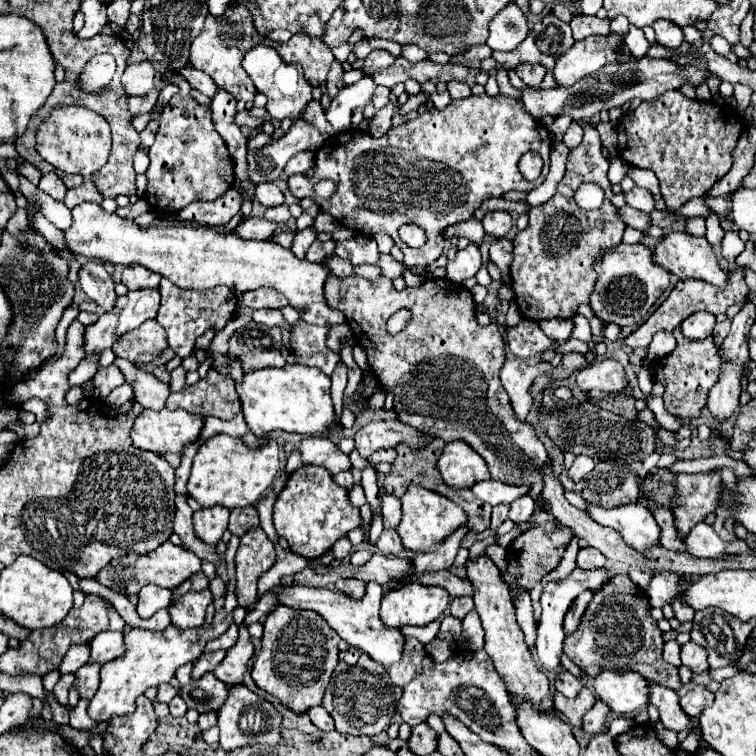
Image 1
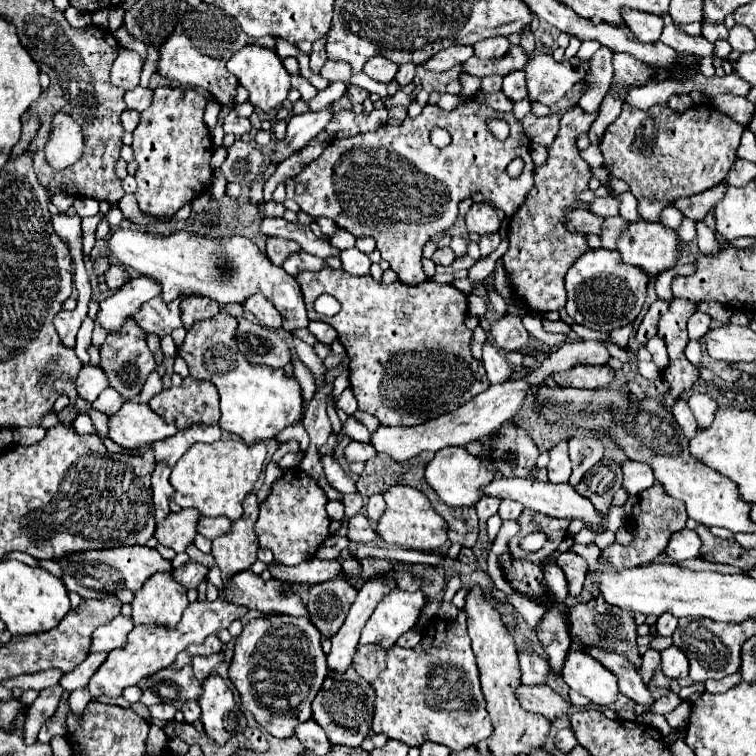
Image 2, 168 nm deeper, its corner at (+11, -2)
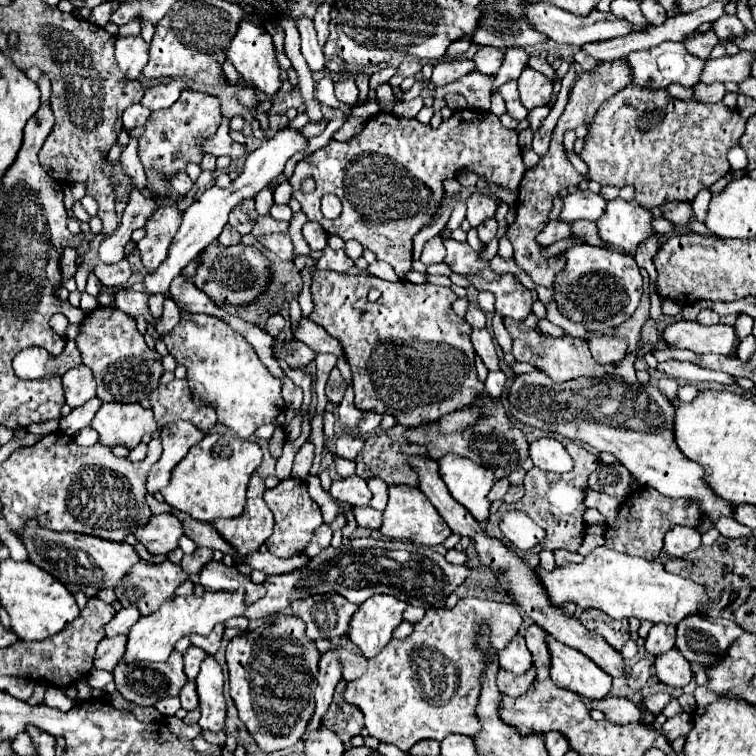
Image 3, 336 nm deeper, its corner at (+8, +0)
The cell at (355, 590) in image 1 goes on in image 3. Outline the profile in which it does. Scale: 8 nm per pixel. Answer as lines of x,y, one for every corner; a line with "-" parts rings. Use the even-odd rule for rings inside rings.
316,594
292,604
292,614
304,620
310,640
336,638
346,634
356,604
350,604
340,594

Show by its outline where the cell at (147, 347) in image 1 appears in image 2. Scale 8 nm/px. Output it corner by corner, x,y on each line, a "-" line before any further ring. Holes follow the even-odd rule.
129,320
119,332
109,334
101,346
101,368
109,378
109,386
113,386
121,396
125,396
125,400
135,400
145,384
147,374
155,370
155,360
151,350
147,348
145,338
147,338
147,332
143,332
141,326

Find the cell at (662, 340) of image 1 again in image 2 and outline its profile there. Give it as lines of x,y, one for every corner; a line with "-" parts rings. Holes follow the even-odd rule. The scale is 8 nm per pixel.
656,335
645,344
645,348
651,352
651,356
653,356
653,362
657,364
657,368
659,370
663,370
665,366
667,366
667,362
669,362
669,358
667,358
667,346
665,346
665,342
661,340
661,338

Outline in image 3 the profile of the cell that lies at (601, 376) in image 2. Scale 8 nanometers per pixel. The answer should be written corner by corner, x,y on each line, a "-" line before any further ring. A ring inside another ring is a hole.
534,312
520,322
504,318
504,328
512,336
512,356
516,358
516,362
528,362
528,364
536,366
538,370
546,372
554,382
566,382
566,380
580,378
580,376
592,378
596,360
592,358
592,354
588,350
588,342
584,338
572,338
568,334
564,334
560,338
552,338
552,336
540,332
538,322
540,322
540,318

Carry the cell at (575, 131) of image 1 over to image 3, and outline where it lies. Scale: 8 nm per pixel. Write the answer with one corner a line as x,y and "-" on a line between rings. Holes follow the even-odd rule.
562,88
562,90
560,90
560,94
558,94
558,100
556,100
554,108
550,110
548,118
542,122
542,128
540,128
540,130
534,134
532,150
534,150
538,156
542,156
542,154
548,150
548,144
550,144
552,130
554,130
554,126
556,126
556,120
560,118
560,114
562,114
562,110
564,110
564,106
566,106
568,92
570,92
570,90
566,90
566,88

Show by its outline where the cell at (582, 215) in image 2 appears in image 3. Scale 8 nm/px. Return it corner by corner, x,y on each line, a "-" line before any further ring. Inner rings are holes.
552,220
544,226
544,232
540,232
538,242
544,246
550,246
556,240
568,238
570,236
570,224
568,222
560,222
560,220

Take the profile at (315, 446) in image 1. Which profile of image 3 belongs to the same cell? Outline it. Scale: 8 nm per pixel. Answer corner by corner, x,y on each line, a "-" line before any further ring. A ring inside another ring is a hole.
350,476
348,480
332,482
330,496
334,500
346,502
346,504
350,504
354,508
356,506
368,506
368,500
372,498
368,484
362,478
358,478
358,476

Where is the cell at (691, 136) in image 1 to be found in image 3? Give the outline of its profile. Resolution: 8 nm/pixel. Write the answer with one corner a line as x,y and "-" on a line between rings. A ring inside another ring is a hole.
628,84
616,96
612,96
612,100
606,100
598,108
592,124
586,124
586,128
588,132
584,136
584,150
580,152
580,158
588,166
588,180
618,188
632,184
636,188
636,202
650,210
674,200
692,202
700,190
726,176
730,170
726,152
738,144
738,138
746,130
746,120
738,110
732,110
722,102
706,104
698,100
678,100
672,98
666,90

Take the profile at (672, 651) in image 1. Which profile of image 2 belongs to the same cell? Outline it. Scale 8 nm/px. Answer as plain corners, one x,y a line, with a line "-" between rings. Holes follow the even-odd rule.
649,648
649,650
643,654
643,666
641,666
641,670
643,670
643,674
651,676
659,664
661,664
661,652

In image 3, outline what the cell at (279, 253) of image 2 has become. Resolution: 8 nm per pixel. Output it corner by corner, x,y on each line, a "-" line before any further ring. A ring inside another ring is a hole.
258,216
256,222
254,222
254,228
252,228
252,234
264,236
264,234
270,234
270,232
288,232
288,222
274,220
270,216

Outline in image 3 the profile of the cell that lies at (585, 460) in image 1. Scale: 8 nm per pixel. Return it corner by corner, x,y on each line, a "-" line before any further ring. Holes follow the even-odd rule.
540,438
530,442
530,458
540,470
558,474
572,470
572,458
556,438

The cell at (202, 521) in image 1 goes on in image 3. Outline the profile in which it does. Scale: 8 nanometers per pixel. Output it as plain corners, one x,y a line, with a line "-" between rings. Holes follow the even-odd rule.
154,514
144,528
134,532
136,540
144,544
152,556
168,554
170,550
178,548
178,538
182,534
184,530
180,528
180,520
170,514

